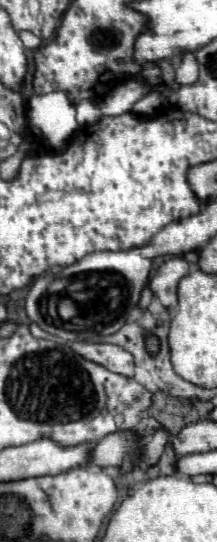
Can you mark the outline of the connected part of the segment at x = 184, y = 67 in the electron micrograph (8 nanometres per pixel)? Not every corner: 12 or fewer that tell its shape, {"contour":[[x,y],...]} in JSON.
{"contour":[[184,54],[176,68],[176,82],[196,84],[198,64],[194,54]]}

